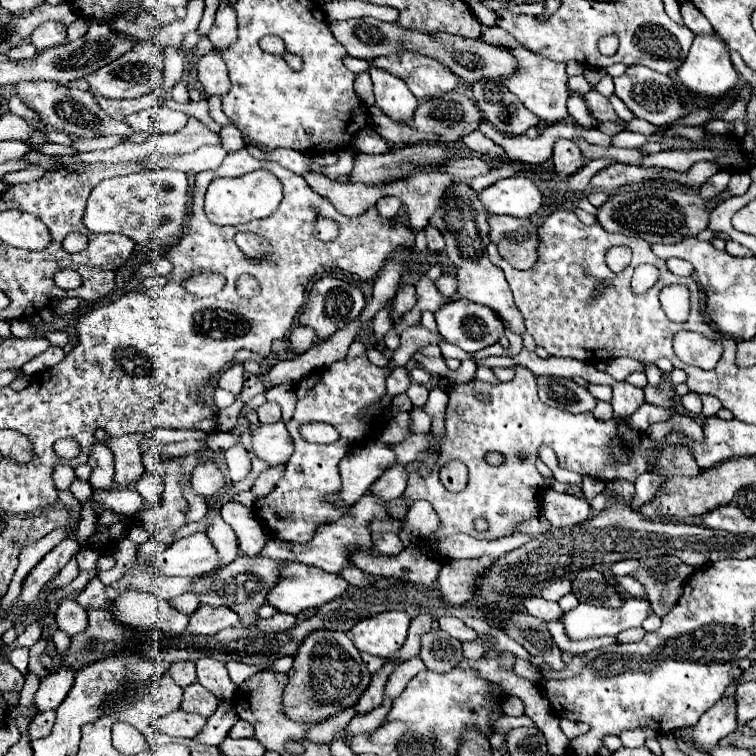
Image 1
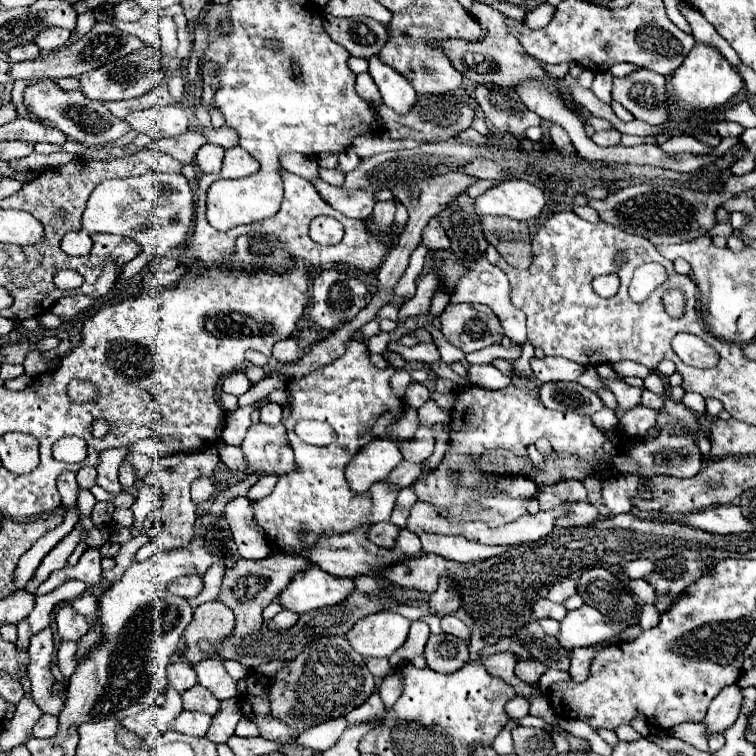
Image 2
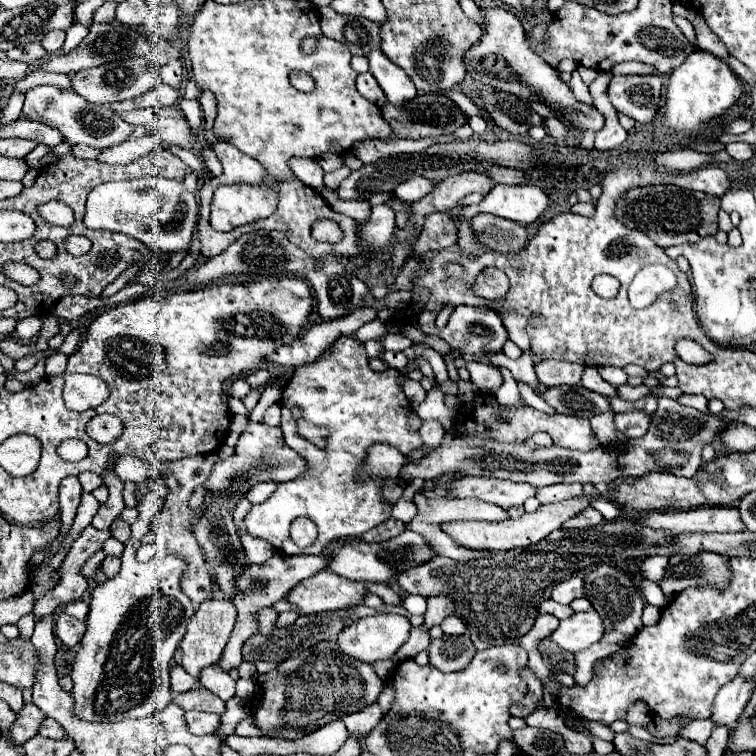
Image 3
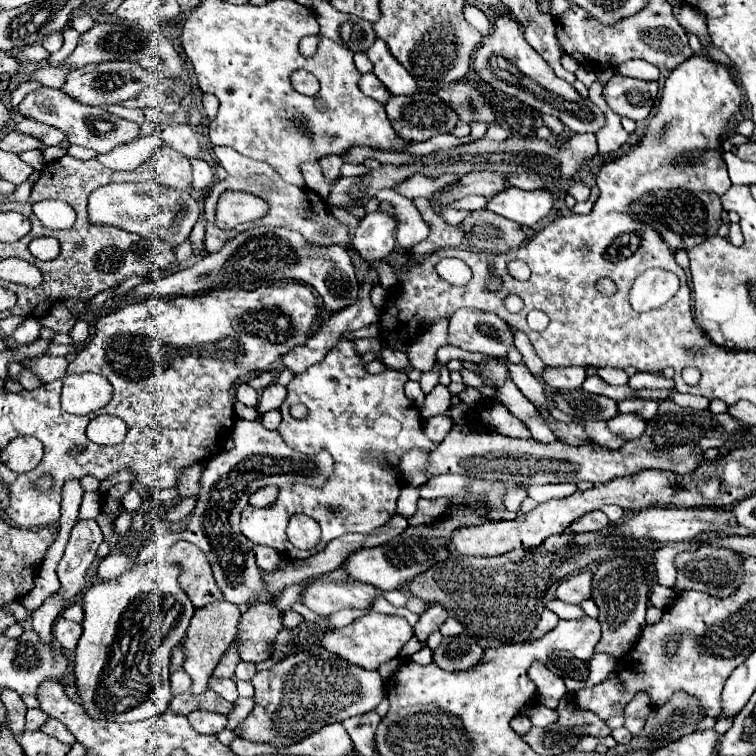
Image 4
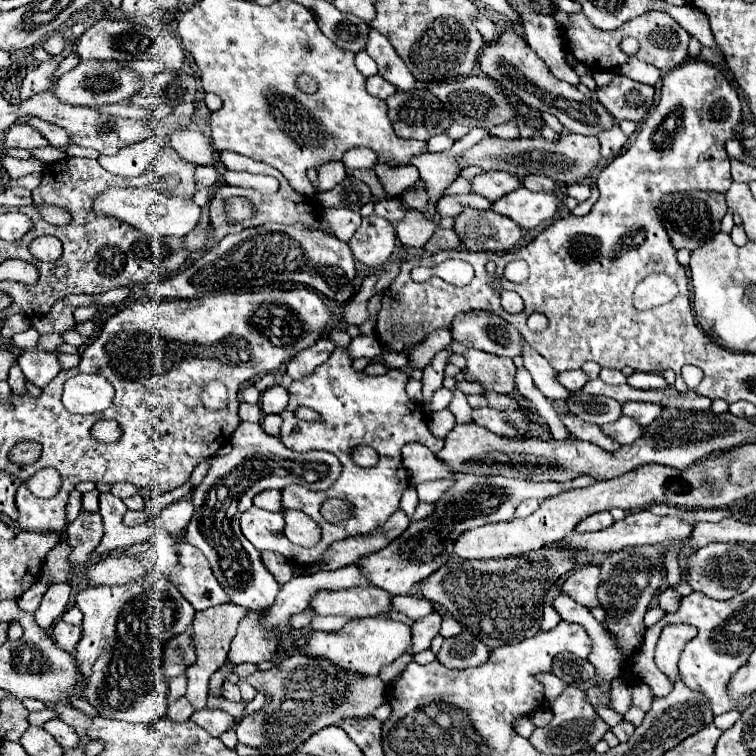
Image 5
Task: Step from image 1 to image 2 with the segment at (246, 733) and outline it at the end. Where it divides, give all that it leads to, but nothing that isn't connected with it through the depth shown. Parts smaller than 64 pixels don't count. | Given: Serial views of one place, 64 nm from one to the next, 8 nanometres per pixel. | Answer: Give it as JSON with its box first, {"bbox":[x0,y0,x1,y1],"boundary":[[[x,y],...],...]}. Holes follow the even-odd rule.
{"bbox":[234,718,258,738],"boundary":[[[242,718],[242,720],[238,722],[236,730],[234,730],[234,736],[244,736],[244,738],[248,738],[248,736],[256,736],[256,734],[258,734],[256,724],[252,724],[252,722],[246,720],[246,718]]]}

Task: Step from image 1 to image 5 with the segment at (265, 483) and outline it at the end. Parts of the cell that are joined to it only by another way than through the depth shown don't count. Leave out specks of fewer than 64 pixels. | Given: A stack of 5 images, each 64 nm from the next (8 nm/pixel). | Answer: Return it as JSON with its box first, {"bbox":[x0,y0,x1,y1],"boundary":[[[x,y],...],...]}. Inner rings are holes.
{"bbox":[254,490,282,512],"boundary":[[[264,490],[258,496],[254,496],[254,506],[270,510],[270,512],[280,512],[282,510],[280,498],[282,498],[280,490]]]}

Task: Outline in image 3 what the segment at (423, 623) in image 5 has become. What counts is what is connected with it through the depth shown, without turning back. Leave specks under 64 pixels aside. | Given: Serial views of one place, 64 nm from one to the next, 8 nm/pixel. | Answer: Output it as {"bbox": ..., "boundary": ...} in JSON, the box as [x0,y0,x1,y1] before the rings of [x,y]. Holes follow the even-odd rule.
{"bbox":[424,596,454,626],"boundary":[[[432,596],[428,598],[428,610],[424,614],[424,626],[440,624],[444,618],[454,614],[454,602],[448,596]]]}

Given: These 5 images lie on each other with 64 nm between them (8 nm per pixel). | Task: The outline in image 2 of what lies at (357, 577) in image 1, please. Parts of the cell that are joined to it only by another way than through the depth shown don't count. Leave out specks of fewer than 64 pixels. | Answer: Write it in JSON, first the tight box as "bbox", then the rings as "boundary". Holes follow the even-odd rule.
{"bbox":[352,576,380,592],"boundary":[[[356,576],[352,580],[356,584],[356,590],[360,590],[360,592],[380,592],[380,586],[376,584],[376,580],[372,576]]]}

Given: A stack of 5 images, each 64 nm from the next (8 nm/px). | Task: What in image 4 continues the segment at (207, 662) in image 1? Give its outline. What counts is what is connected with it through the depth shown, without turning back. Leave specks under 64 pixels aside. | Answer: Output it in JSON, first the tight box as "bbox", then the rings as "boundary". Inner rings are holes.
{"bbox":[208,674,238,702],"boundary":[[[214,674],[208,676],[208,688],[214,690],[216,694],[220,694],[224,700],[228,702],[234,702],[238,698],[238,692],[236,692],[236,684],[230,680],[230,678],[216,678]]]}

